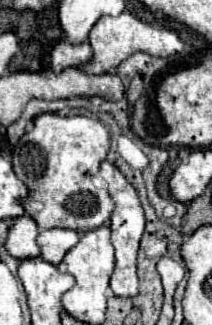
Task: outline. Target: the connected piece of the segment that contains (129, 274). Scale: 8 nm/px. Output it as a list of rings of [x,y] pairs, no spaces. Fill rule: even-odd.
[[[104,161],[98,169],[98,175],[108,183],[110,189],[110,197],[114,201],[114,211],[112,211],[112,245],[116,249],[116,269],[110,277],[110,289],[114,295],[118,297],[134,297],[138,293],[138,275],[136,275],[136,255],[138,255],[138,245],[144,233],[144,211],[138,199],[136,189],[126,181],[126,177],[108,161]]]

